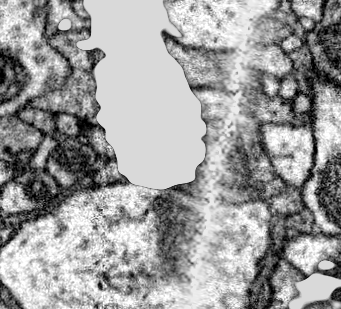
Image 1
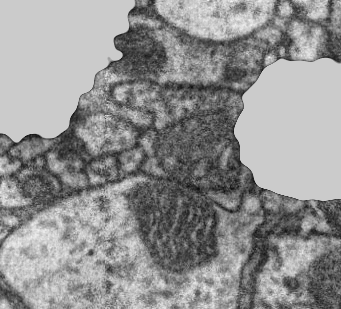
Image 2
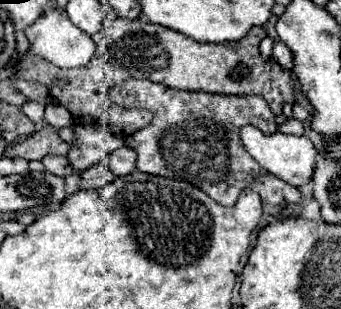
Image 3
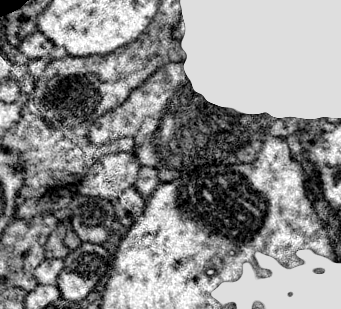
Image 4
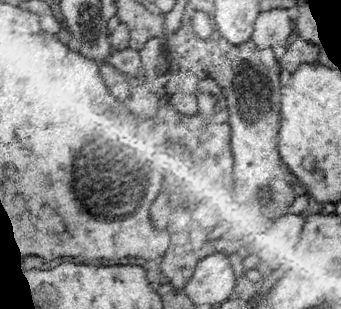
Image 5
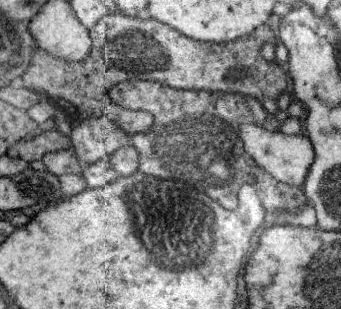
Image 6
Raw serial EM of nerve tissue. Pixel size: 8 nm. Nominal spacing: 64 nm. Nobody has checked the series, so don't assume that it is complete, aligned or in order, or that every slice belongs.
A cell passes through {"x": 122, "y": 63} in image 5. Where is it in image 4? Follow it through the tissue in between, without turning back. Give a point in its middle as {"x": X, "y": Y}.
{"x": 108, "y": 179}

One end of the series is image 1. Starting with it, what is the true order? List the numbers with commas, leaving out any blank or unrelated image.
1, 4, 2, 6, 3, 5

